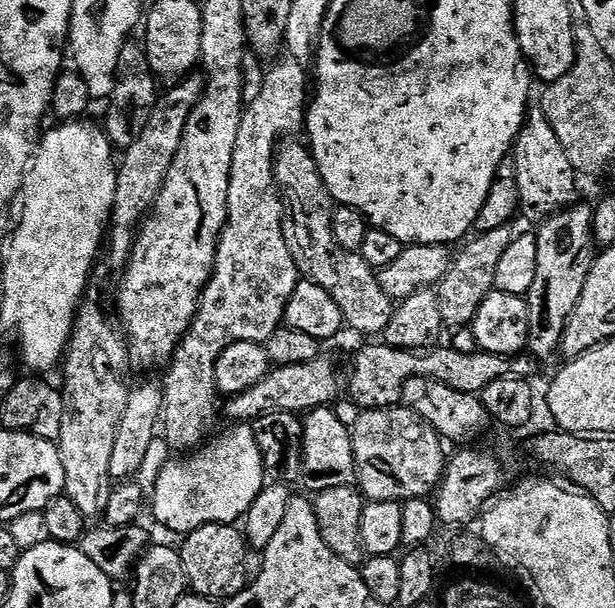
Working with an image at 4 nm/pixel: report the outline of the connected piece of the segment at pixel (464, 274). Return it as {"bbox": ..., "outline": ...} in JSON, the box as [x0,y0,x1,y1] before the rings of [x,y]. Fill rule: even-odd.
{"bbox":[437,217,533,328],"outline":[[[522,217],[510,219],[501,229],[484,231],[476,234],[470,241],[462,244],[463,252],[456,254],[451,260],[451,268],[445,273],[443,280],[437,285],[439,304],[441,305],[441,317],[448,328],[463,327],[474,324],[477,317],[477,309],[481,309],[481,301],[489,297],[495,290],[495,278],[497,277],[497,265],[505,254],[505,249],[517,241],[517,237],[528,234],[533,225]]]}

